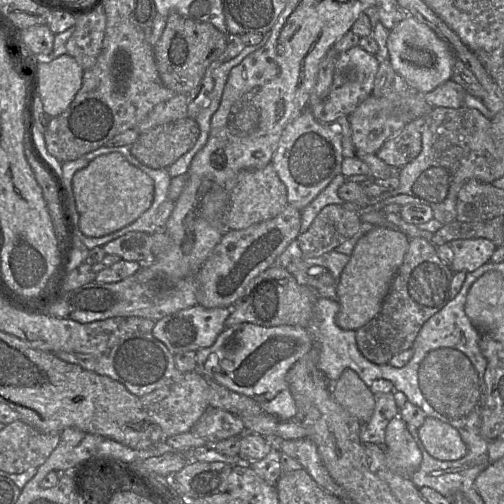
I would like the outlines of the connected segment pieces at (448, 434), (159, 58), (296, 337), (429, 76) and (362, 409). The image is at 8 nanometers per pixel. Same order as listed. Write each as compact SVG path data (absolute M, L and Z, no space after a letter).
M427 416L418 434L427 452L438 460L457 460L467 453L458 430L437 418Z
M172 12L166 18L166 26L154 46L154 56L163 84L176 94L189 95L202 81L207 69L215 64L228 45L224 34L208 22L197 21Z
M241 323L225 328L214 344L196 351L197 371L226 388L254 399L264 412L292 419L297 406L286 380L291 367L313 347L307 328L281 325L264 327Z
M408 16L389 31L387 49L393 69L405 79L412 90L431 92L451 80L456 60L453 51L431 28L412 16Z
M346 368L331 386L333 398L361 423L367 422L375 408L376 395L352 369Z

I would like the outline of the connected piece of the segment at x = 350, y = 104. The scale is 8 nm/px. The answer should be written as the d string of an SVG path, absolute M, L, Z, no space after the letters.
M359 45L337 56L331 89L323 103L310 108L321 123L330 124L342 116L349 116L357 106L371 95L375 76L379 69L378 58Z

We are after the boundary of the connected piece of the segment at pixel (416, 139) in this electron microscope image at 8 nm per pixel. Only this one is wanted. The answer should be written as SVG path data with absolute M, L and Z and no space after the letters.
M419 117L386 140L375 153L378 158L398 169L416 158L422 148L424 119Z

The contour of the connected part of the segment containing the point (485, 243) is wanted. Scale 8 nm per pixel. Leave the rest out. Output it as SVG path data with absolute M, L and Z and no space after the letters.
M486 238L455 239L449 244L454 253L454 259L450 265L453 272L471 272L477 269L490 261L497 248Z

